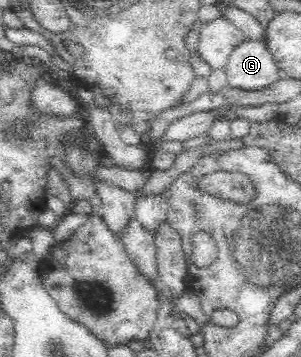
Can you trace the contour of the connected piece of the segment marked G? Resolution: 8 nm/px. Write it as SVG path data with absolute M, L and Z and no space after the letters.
M247 40L237 47L223 71L230 87L248 93L270 89L280 80L278 66L267 44L258 41Z

